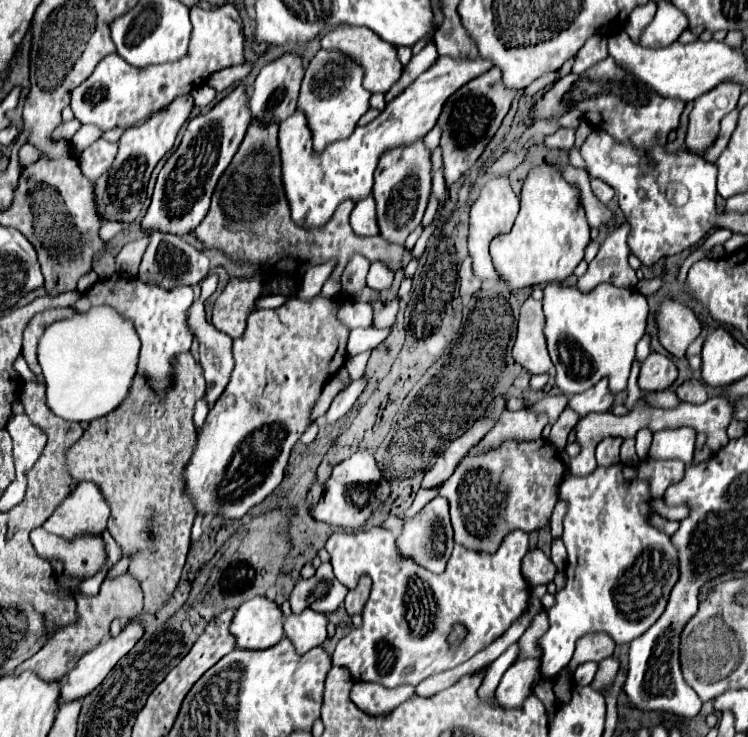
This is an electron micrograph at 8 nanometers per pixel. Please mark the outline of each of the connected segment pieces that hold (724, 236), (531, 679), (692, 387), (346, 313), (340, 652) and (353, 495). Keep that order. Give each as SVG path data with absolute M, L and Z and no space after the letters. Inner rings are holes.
M728 229L715 230L698 245L698 250L702 250L702 248L711 249L715 245L723 245L731 236L732 232Z
M526 658L526 660L514 662L506 670L500 686L496 688L496 698L498 698L500 706L504 706L504 708L520 706L530 696L532 686L536 684L538 668L540 668L540 662L536 658Z
M686 380L676 388L676 396L680 402L690 402L690 404L702 404L708 400L708 392L702 382L698 380Z
M346 300L338 312L338 318L342 324L348 328L370 328L372 324L372 306L368 302L358 302L358 300Z
M370 528L370 530L366 530L366 532L354 532L354 534L346 534L346 532L336 532L336 534L332 534L330 536L330 540L326 542L326 550L328 550L328 554L332 556L332 568L334 568L334 574L336 574L336 580L340 580L346 588L354 588L356 586L356 578L360 576L360 574L368 574L370 578L372 578L372 589L368 601L366 602L366 606L364 606L364 610L362 610L362 626L354 632L354 634L348 634L348 636L344 636L340 642L338 642L338 646L336 646L336 650L334 650L334 654L332 654L332 664L334 666L340 666L340 668L346 668L348 672L350 672L350 676L352 676L352 680L354 682L376 682L376 684L382 684L384 688L396 688L396 686L400 686L400 684L412 684L412 686L418 686L424 678L428 678L428 676L432 676L432 674L438 674L438 672L444 672L444 670L450 670L450 668L456 668L458 664L462 664L462 662L466 662L468 658L472 658L476 652L480 652L482 648L486 648L488 644L492 644L496 638L500 638L502 634L504 634L504 630L508 630L510 628L510 624L526 610L526 606L528 606L528 598L530 598L530 590L528 590L528 582L524 580L524 576L522 576L522 572L520 572L520 564L522 564L522 558L528 554L528 536L524 534L524 532L512 532L512 536L508 536L508 538L504 538L504 542L502 542L502 546L500 546L500 550L496 552L496 554L478 554L478 552L472 552L472 550L466 550L466 548L462 548L462 546L454 546L454 552L452 552L452 556L450 556L450 560L448 560L448 566L446 566L446 570L444 570L444 574L432 574L432 572L428 572L426 568L422 568L422 566L418 566L418 564L414 564L412 560L402 560L400 556L398 556L398 552L396 552L396 538L394 538L394 534L390 532L390 530L386 530L386 528ZM408 586L410 586L410 600L404 600L404 596L406 596L406 592L408 592ZM456 624L462 624L462 626L466 626L466 638L458 644L458 646L452 646L452 644L448 644L448 636L450 636L450 630L452 630L452 626L456 626Z
M362 450L352 454L332 470L332 476L328 478L324 488L324 496L320 498L318 504L310 506L310 516L318 522L356 530L370 518L370 514L376 508L382 506L384 500L388 500L388 494L390 494L390 484L376 466L374 456L368 450Z

